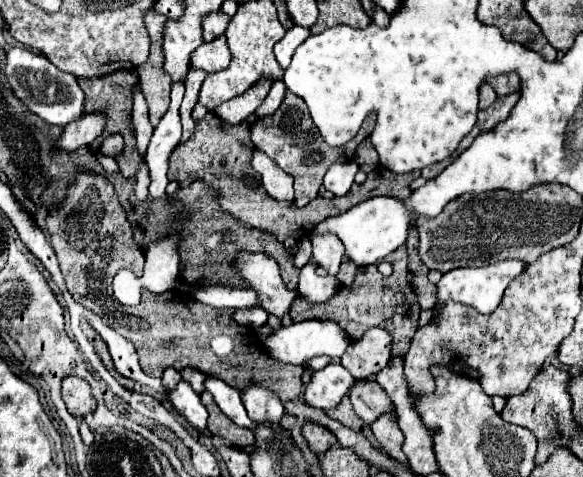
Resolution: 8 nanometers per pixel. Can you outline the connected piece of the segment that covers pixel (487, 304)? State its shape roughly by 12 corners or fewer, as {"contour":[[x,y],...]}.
{"contour":[[520,260],[456,268],[436,284],[436,304],[464,302],[482,314],[500,304],[526,268]]}

